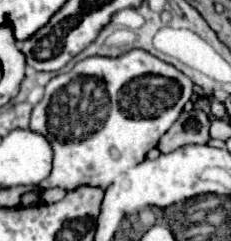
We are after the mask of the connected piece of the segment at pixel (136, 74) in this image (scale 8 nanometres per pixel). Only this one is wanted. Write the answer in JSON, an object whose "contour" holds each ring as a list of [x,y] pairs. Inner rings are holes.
{"contour":[[[131,49],[119,57],[87,57],[67,73],[53,77],[45,85],[45,97],[35,105],[31,113],[31,129],[43,135],[51,135],[53,145],[53,171],[39,183],[39,189],[61,187],[65,191],[75,189],[83,183],[107,187],[131,165],[145,159],[147,151],[153,149],[159,139],[169,131],[169,127],[181,115],[185,103],[193,95],[193,83],[187,75],[169,63],[159,61],[143,49]]]}

